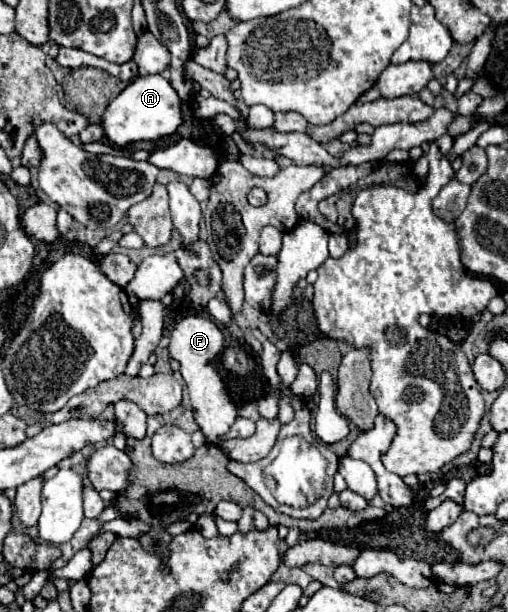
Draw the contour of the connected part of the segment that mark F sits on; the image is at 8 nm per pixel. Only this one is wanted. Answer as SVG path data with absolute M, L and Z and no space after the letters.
M187 316L181 322L177 322L171 332L169 354L181 364L181 376L189 390L189 400L191 400L195 422L199 424L207 444L217 444L217 446L223 442L223 436L229 432L231 424L237 418L237 408L231 402L215 366L211 364L221 350L223 350L223 332L211 318Z

